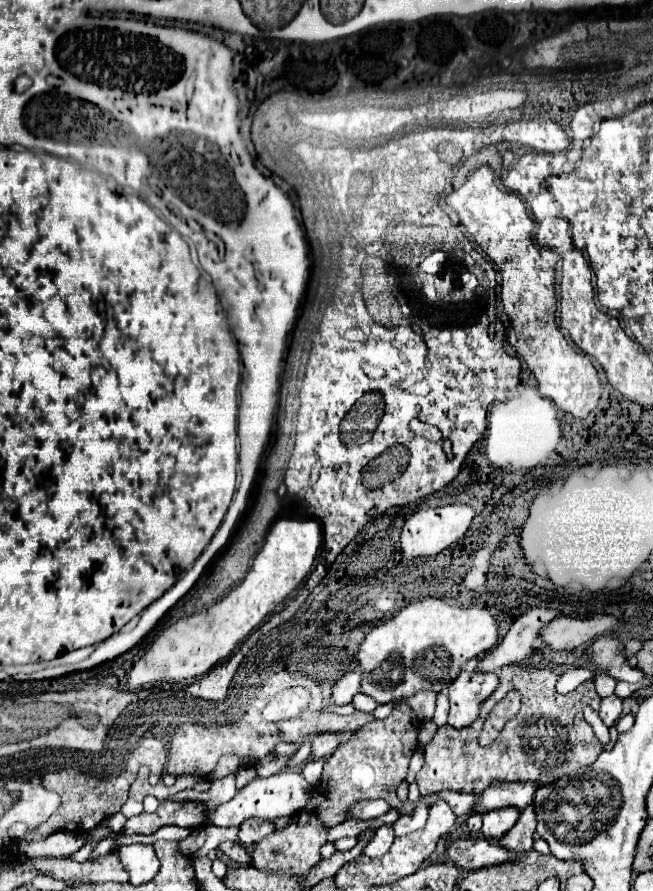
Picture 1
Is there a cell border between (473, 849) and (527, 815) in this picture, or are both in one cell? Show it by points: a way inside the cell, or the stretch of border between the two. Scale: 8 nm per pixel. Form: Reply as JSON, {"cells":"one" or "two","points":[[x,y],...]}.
{"cells":"two","points":[[498,840],[500,846],[503,846],[508,850],[513,850],[519,853]]}

